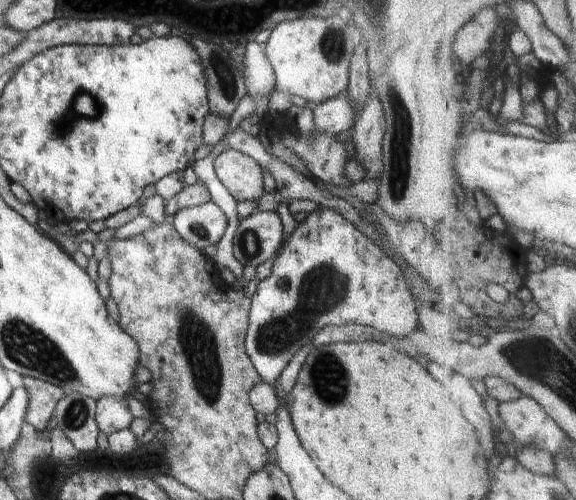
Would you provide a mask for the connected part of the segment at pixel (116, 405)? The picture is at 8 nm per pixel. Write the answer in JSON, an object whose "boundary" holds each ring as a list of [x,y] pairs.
{"boundary":[[[101,397],[96,401],[96,422],[107,436],[130,427],[134,417],[121,397]]]}

